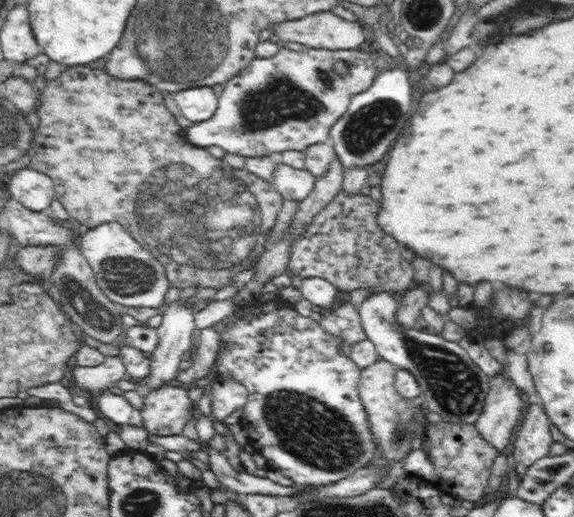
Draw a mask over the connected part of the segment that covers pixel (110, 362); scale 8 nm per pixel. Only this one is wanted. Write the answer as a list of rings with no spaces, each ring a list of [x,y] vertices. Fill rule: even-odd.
[[[119,356],[108,357],[95,367],[84,367],[72,364],[73,384],[81,390],[92,393],[110,389],[124,378],[127,370]]]

